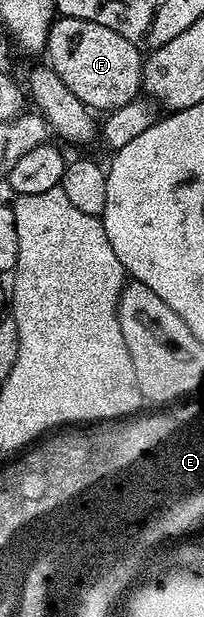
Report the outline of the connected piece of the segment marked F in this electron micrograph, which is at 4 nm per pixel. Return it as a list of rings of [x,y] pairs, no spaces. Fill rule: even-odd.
[[[59,17],[50,28],[50,35],[46,41],[46,50],[50,58],[49,65],[80,96],[80,100],[85,106],[90,107],[91,111],[109,112],[128,104],[133,98],[139,97],[142,90],[142,64],[143,55],[137,46],[134,46],[120,32],[112,32],[112,28],[104,28],[104,24],[92,24],[92,20],[76,20],[75,18]]]

